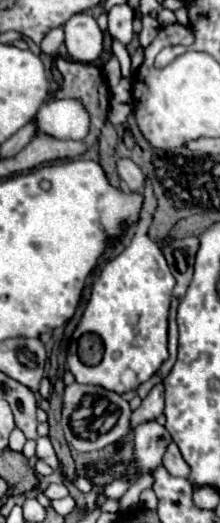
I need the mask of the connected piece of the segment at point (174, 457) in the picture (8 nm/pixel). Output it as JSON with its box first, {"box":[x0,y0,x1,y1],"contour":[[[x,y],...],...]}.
{"box":[164,446,188,478],"contour":[[[172,446],[166,456],[164,456],[164,468],[172,474],[172,476],[180,476],[180,478],[188,478],[188,464],[184,462],[180,450],[176,446]]]}

